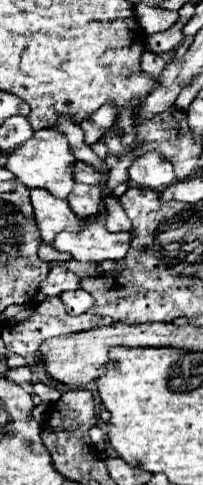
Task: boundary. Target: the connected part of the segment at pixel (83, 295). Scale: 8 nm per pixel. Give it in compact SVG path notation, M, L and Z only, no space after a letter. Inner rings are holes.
M76 289L76 291L66 291L60 295L68 315L82 315L86 311L90 311L94 307L94 299L88 291L84 289Z

